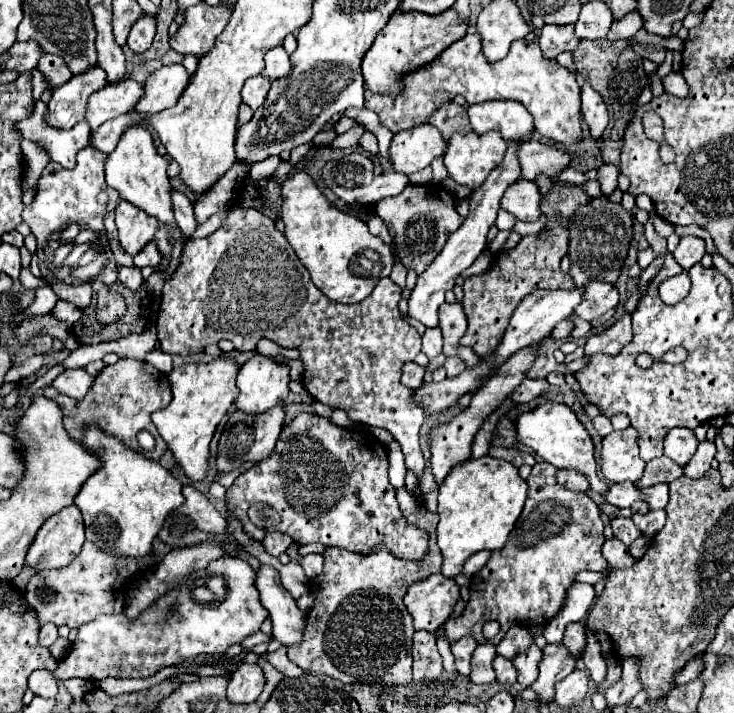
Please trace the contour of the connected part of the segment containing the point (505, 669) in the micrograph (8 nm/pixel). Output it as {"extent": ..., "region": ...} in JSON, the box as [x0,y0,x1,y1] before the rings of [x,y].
{"extent":[493,656,517,684],"region":[[[497,656],[495,662],[493,662],[493,668],[497,672],[497,682],[501,684],[515,684],[517,682],[517,672],[515,672],[515,666],[513,666],[513,660],[507,660],[503,656]]]}

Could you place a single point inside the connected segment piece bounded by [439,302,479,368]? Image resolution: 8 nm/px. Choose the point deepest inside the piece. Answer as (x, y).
(452, 321)

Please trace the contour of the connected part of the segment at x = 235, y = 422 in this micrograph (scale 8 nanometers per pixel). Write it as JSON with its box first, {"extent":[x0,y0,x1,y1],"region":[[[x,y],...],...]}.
{"extent":[215,408,283,474],"region":[[[271,408],[269,412],[263,412],[259,416],[247,416],[245,412],[239,412],[235,410],[225,428],[223,428],[223,434],[221,434],[221,440],[219,440],[219,452],[217,452],[217,458],[215,458],[215,464],[217,464],[217,470],[227,474],[227,472],[233,472],[233,470],[239,470],[247,460],[251,462],[261,462],[261,460],[267,460],[275,448],[275,442],[283,430],[283,408]]]}

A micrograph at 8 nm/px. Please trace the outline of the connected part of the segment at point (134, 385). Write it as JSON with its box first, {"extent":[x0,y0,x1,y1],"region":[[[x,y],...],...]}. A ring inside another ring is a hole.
{"extent":[43,358,171,462],"region":[[[121,358],[117,364],[105,366],[95,376],[95,382],[89,388],[87,396],[81,398],[81,400],[69,398],[69,396],[61,394],[59,390],[55,390],[53,386],[47,386],[43,390],[43,396],[51,398],[51,400],[55,400],[59,404],[59,408],[63,412],[63,426],[65,426],[67,434],[71,436],[71,440],[75,440],[79,444],[83,444],[85,426],[95,424],[95,426],[99,426],[101,432],[119,438],[127,448],[139,452],[141,456],[145,456],[145,458],[149,458],[153,462],[159,462],[159,458],[167,450],[165,440],[159,436],[157,428],[151,422],[151,414],[155,410],[165,408],[171,402],[171,386],[167,382],[167,376],[163,372],[159,372],[157,368],[153,368],[149,362]],[[139,430],[149,430],[155,436],[157,446],[155,446],[153,452],[147,452],[147,450],[139,448],[139,444],[137,444],[137,432]]]}

